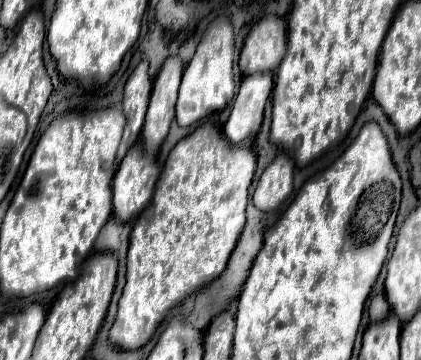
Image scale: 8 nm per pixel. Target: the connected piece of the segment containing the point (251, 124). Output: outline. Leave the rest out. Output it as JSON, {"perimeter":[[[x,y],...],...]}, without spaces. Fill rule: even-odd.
{"perimeter":[[[270,72],[246,76],[240,84],[240,92],[234,98],[232,114],[224,126],[224,136],[230,144],[254,138],[262,126],[264,106],[272,94],[274,80]]]}

